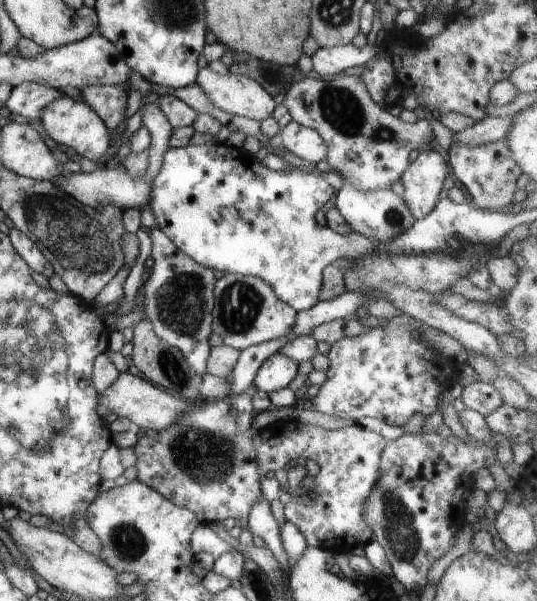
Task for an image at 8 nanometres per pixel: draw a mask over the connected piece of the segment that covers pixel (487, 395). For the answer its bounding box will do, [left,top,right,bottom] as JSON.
[461,382,503,416]

